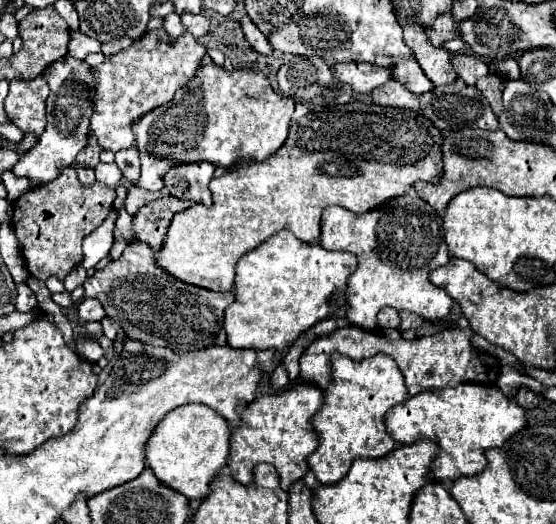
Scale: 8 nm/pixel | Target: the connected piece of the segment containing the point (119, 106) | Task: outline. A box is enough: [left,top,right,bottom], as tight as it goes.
[91,28,207,152]

